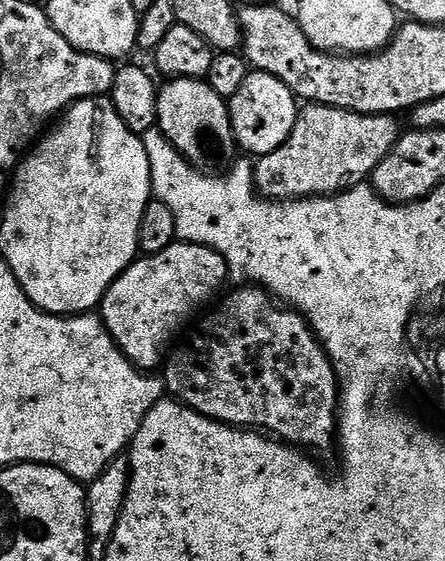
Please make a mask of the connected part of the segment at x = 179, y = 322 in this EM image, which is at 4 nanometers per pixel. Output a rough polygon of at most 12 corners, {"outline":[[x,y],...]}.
{"outline":[[176,242],[135,259],[100,305],[137,368],[227,283],[216,250]]}

